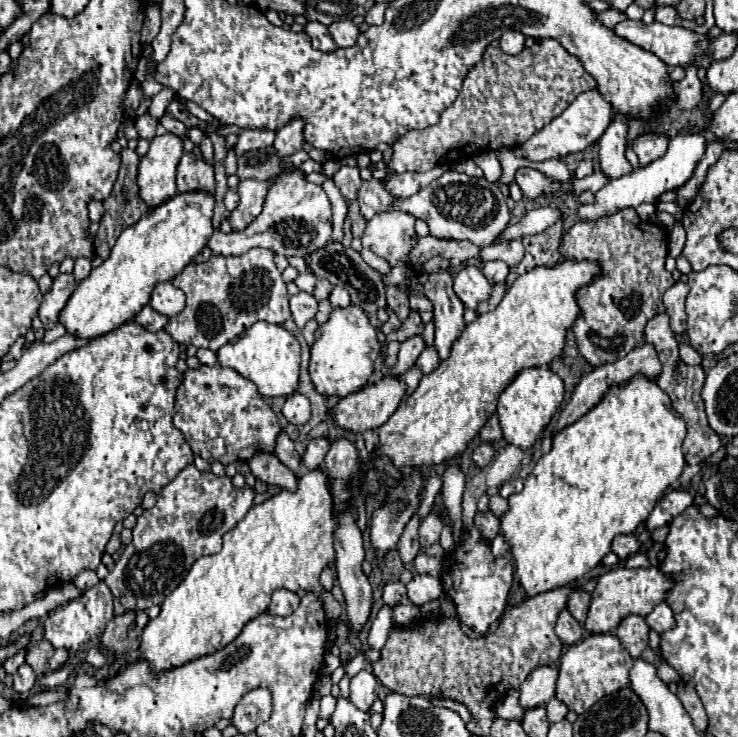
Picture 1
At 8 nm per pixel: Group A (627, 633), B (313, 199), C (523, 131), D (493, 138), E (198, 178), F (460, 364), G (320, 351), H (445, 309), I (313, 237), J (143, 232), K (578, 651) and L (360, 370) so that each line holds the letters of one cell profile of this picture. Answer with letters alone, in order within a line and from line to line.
A
B I
C D
E
F
G L
H
J
K

